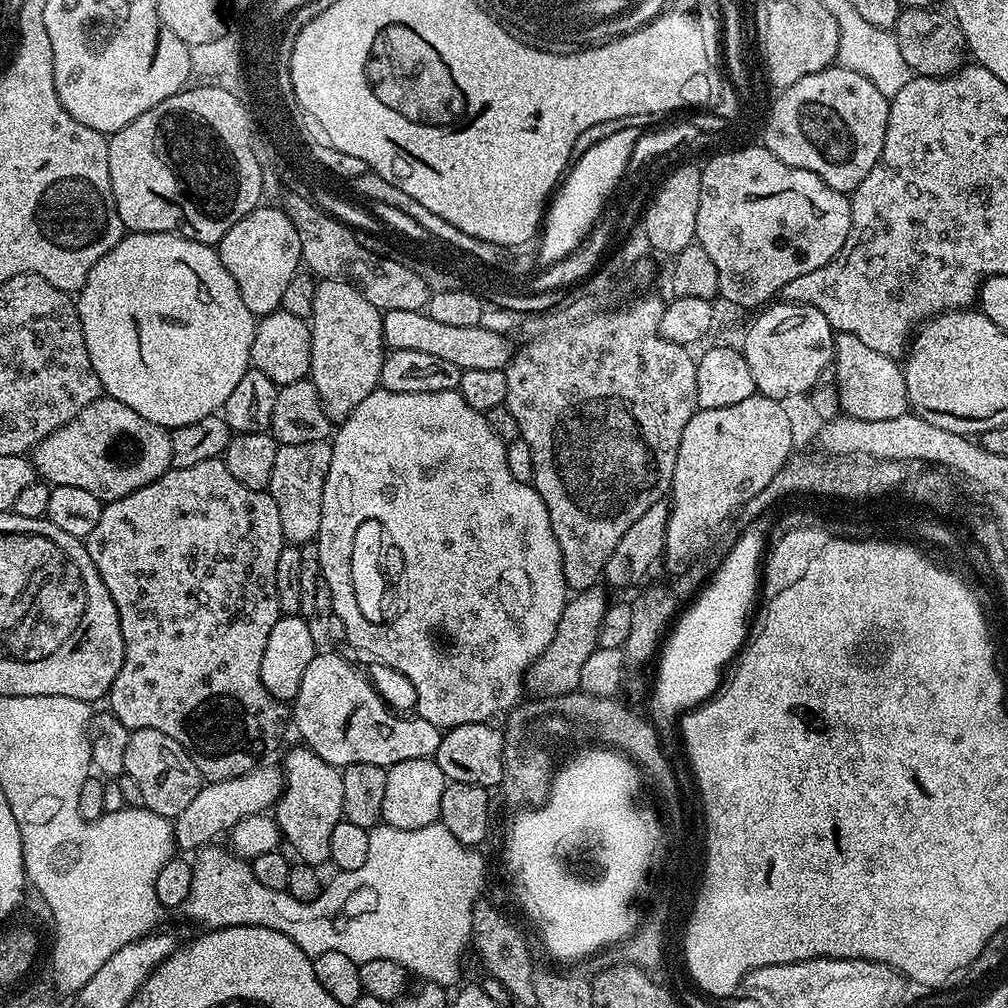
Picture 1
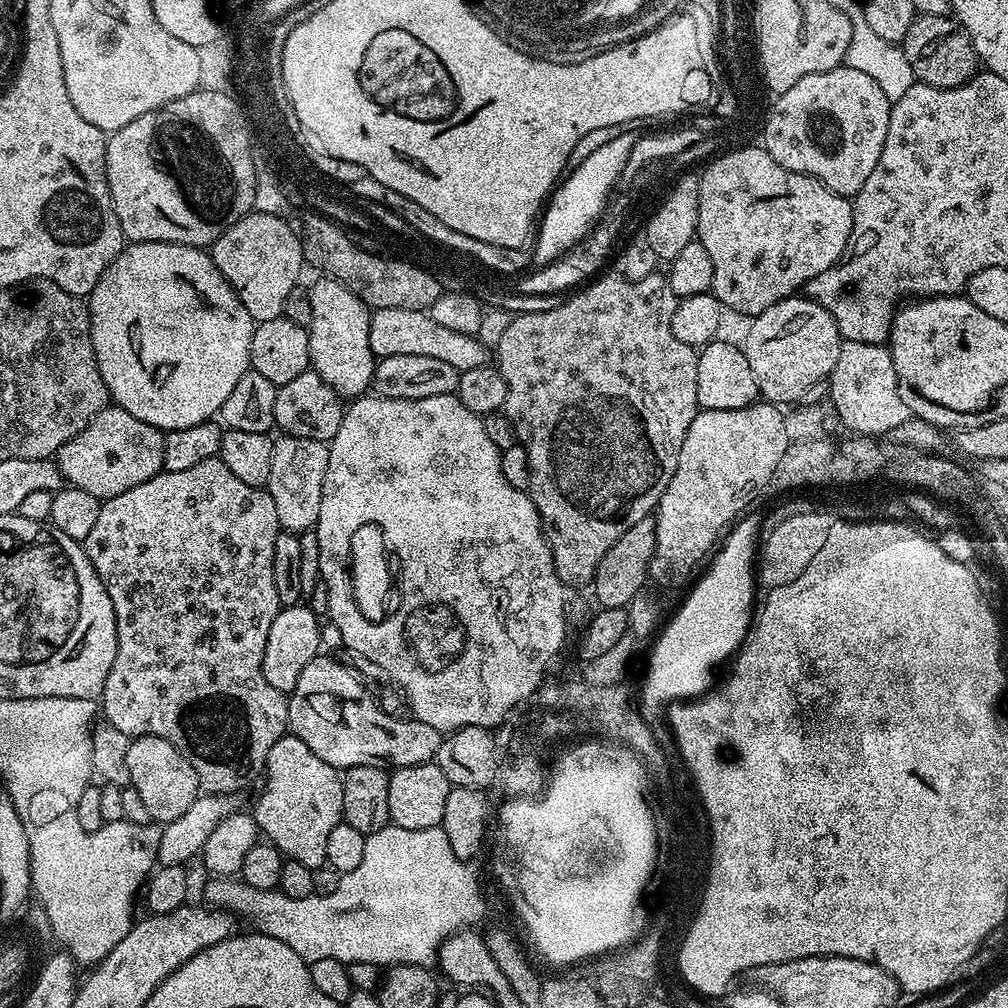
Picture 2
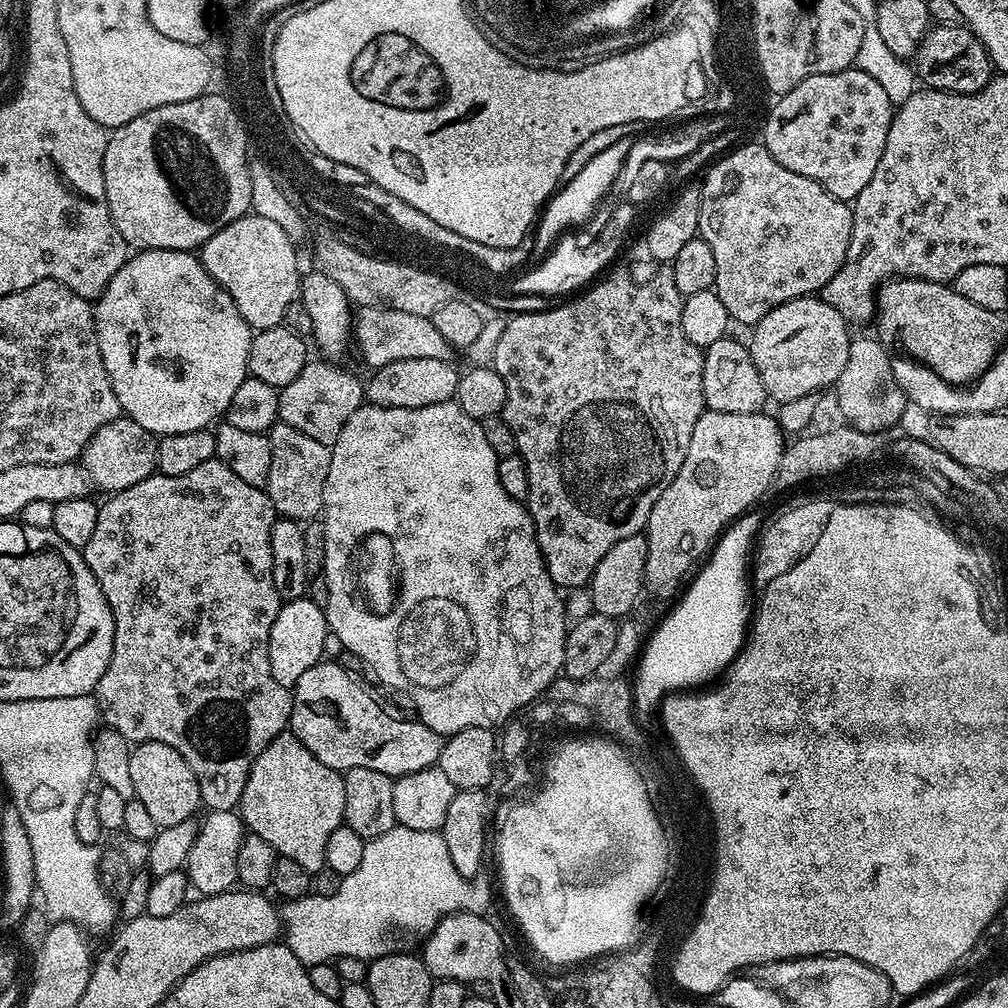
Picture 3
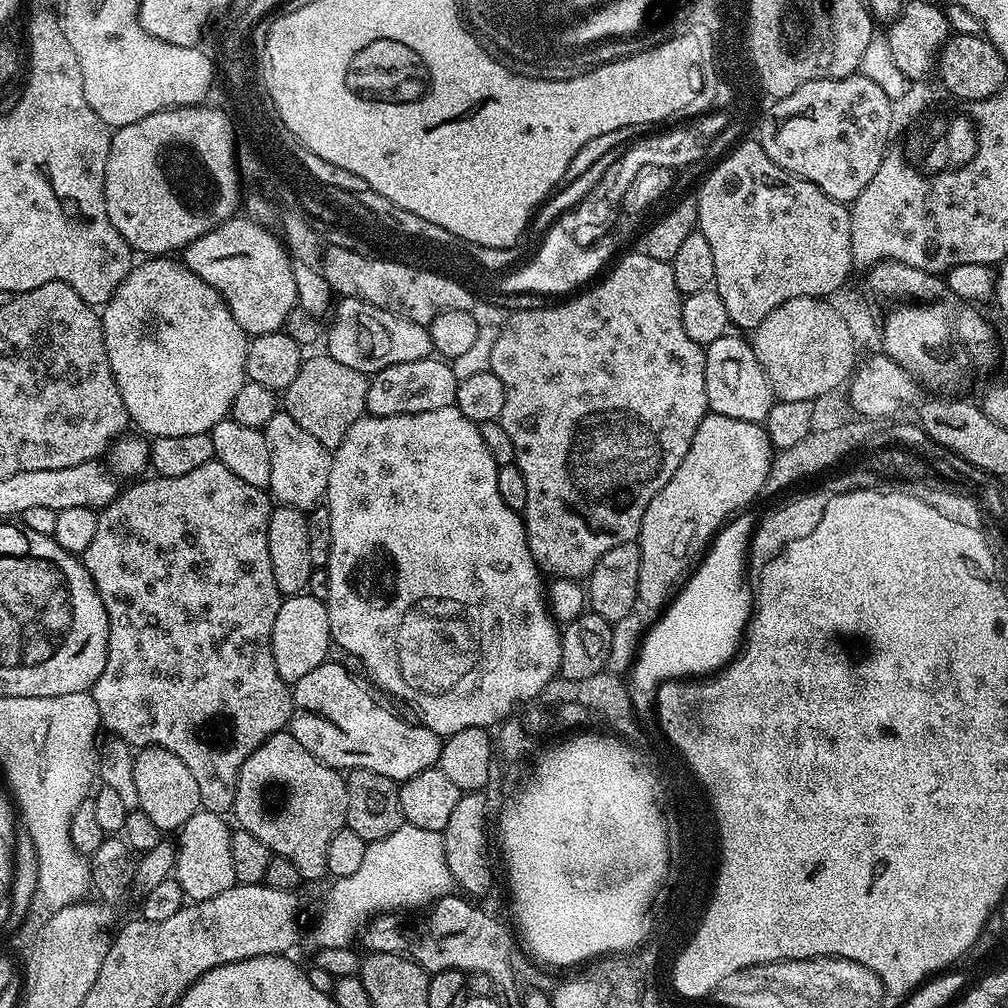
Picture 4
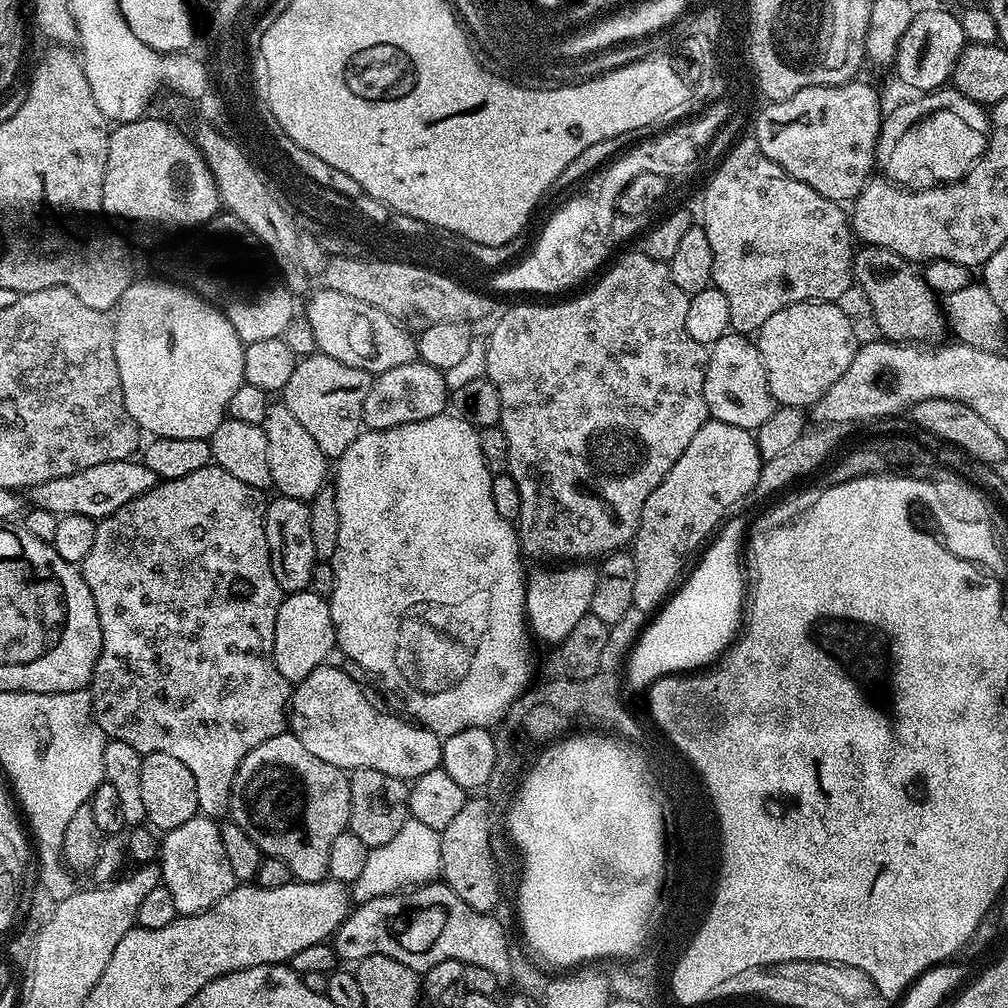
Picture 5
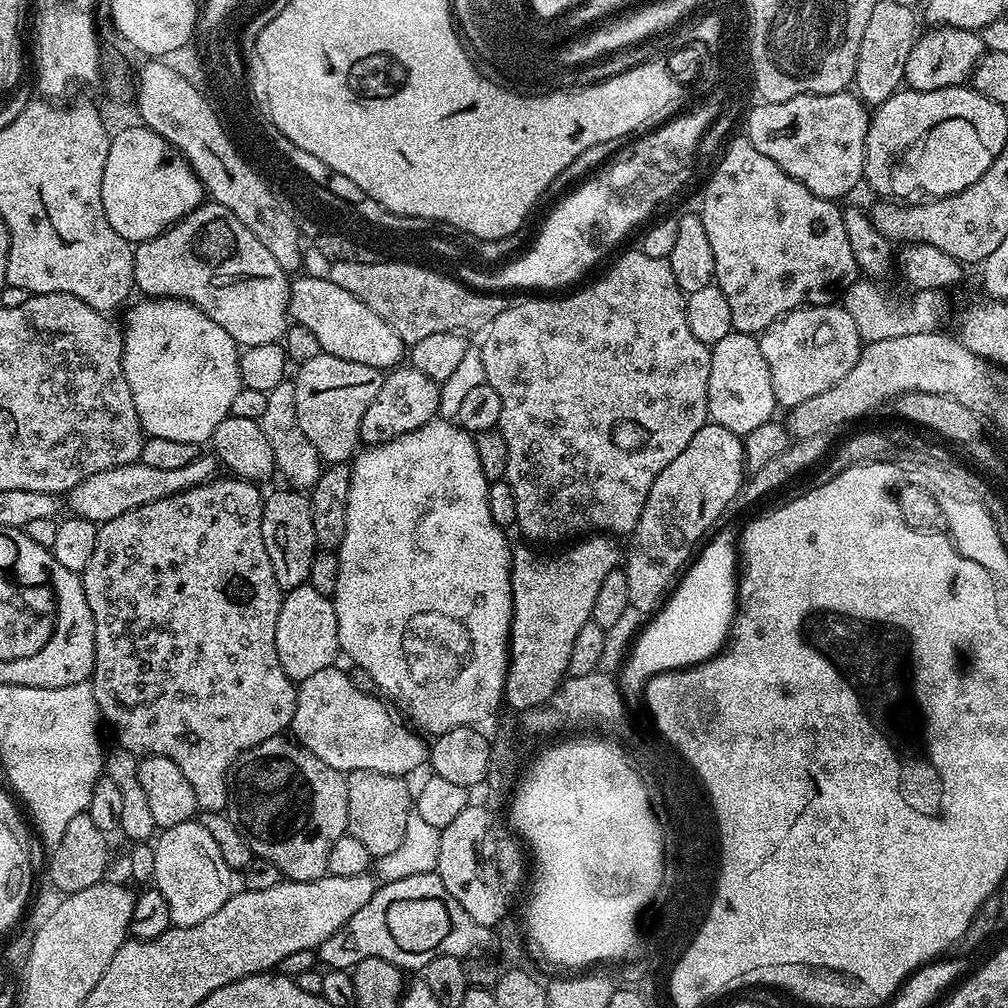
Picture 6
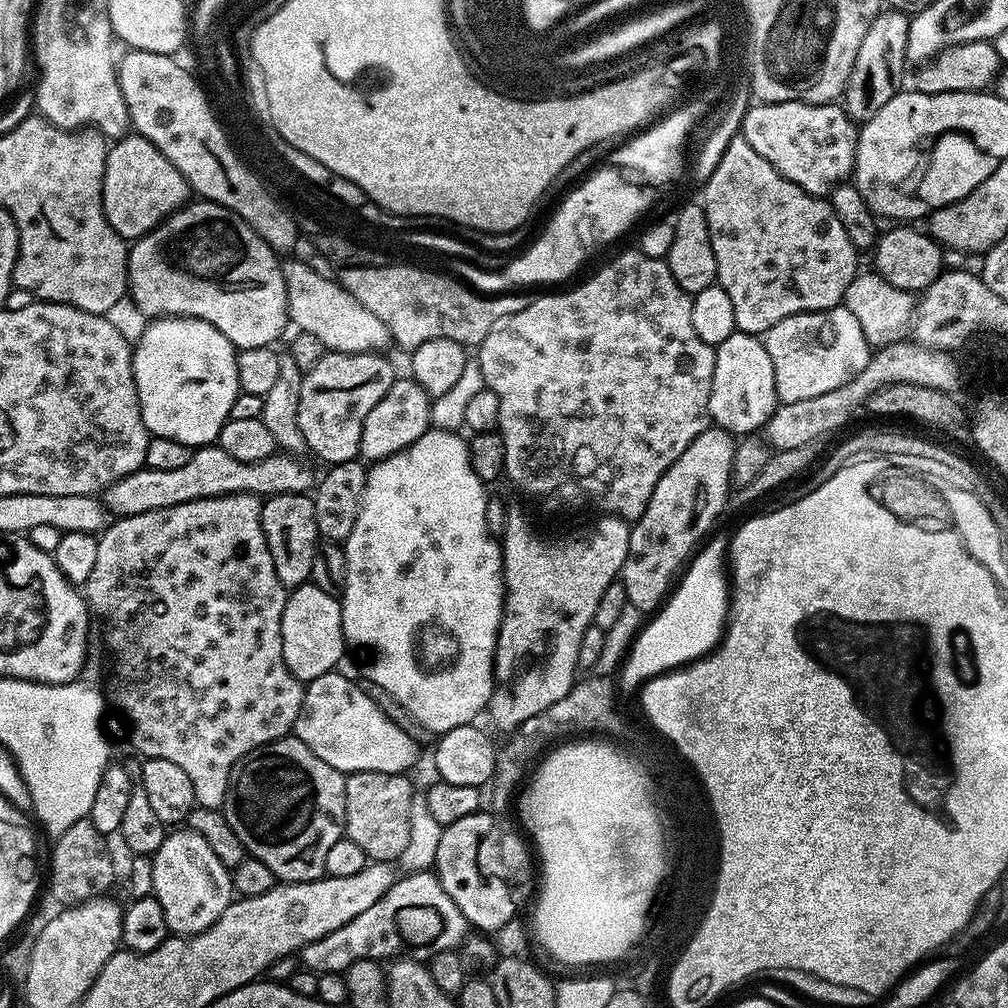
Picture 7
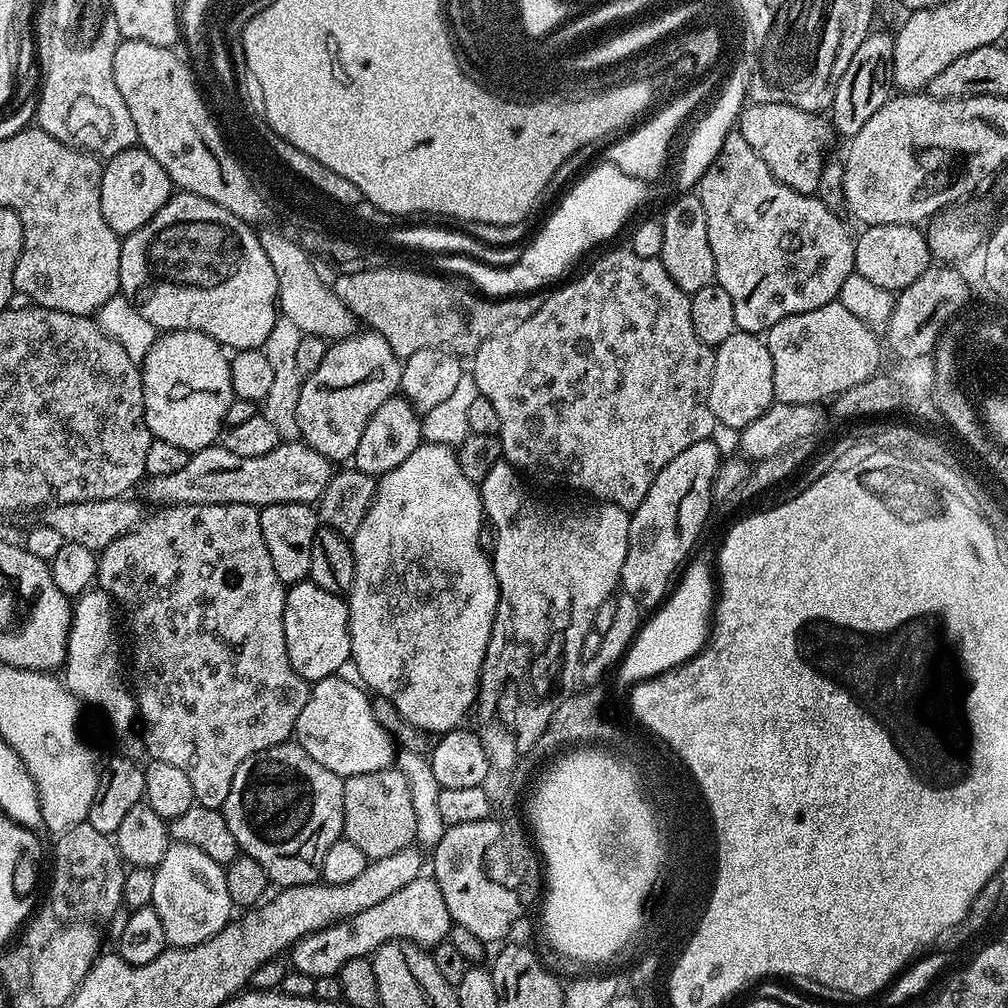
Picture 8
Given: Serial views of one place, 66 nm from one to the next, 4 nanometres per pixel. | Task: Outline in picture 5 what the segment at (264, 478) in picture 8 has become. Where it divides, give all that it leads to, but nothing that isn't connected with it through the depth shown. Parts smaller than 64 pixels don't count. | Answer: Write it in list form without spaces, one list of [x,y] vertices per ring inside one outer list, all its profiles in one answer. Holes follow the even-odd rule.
[[[136,458],[119,460],[118,462],[102,462],[98,466],[90,466],[86,470],[78,470],[78,474],[70,474],[66,478],[50,478],[50,482],[42,482],[31,489],[30,500],[35,507],[50,510],[55,516],[82,514],[91,520],[101,521],[114,514],[114,510],[122,510],[126,502],[134,502],[146,490],[158,483],[154,470]]]

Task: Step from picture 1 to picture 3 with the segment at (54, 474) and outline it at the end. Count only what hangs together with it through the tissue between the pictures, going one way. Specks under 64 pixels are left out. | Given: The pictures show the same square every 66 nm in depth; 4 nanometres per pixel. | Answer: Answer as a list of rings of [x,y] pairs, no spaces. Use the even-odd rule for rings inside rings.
[[[122,414],[116,420],[104,424],[94,434],[94,438],[90,438],[82,453],[83,472],[104,494],[121,492],[156,472],[157,443],[157,437]]]

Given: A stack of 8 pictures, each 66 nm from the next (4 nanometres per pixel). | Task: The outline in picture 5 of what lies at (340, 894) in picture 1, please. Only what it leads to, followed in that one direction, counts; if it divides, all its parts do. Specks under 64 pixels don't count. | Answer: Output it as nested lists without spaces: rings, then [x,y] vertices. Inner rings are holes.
[[[409,819],[386,842],[386,846],[371,849],[366,858],[366,866],[355,884],[351,885],[350,896],[353,901],[363,902],[391,892],[407,890],[417,884],[435,881],[440,876],[440,833],[422,826],[422,822]]]

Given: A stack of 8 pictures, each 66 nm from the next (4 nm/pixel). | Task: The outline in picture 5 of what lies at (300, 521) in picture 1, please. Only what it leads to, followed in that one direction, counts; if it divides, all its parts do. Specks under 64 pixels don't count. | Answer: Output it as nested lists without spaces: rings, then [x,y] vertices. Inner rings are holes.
[[[283,402],[269,403],[268,413],[264,419],[264,433],[266,434],[266,451],[270,462],[270,474],[272,475],[272,488],[281,496],[298,498],[310,502],[326,486],[330,476],[330,460],[322,450],[318,450],[318,442],[310,438],[310,434],[304,429],[298,418],[290,414],[290,410]]]

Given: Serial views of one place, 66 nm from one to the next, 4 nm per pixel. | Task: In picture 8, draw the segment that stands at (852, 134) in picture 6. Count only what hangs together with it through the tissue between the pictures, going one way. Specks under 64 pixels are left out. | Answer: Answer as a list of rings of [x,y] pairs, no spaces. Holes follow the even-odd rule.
[[[749,103],[740,114],[738,130],[750,142],[754,154],[770,166],[770,174],[778,182],[807,196],[816,193],[826,159],[824,151],[834,137],[834,129],[823,115],[803,112],[789,104]]]

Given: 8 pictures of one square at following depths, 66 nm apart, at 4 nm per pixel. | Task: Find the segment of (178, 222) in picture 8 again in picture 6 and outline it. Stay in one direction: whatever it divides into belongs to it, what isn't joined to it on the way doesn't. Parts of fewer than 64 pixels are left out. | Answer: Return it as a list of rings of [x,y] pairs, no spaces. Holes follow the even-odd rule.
[[[215,202],[201,203],[190,214],[186,214],[179,222],[172,224],[162,234],[158,234],[149,240],[143,240],[134,248],[134,278],[135,287],[144,291],[148,298],[167,298],[170,300],[184,300],[187,304],[193,304],[200,308],[237,345],[249,348],[250,346],[262,346],[263,344],[277,343],[283,337],[289,323],[288,311],[288,286],[289,273],[274,262],[270,250],[234,218],[226,206]]]

